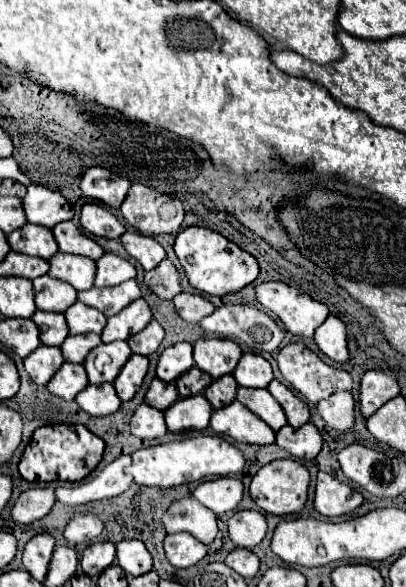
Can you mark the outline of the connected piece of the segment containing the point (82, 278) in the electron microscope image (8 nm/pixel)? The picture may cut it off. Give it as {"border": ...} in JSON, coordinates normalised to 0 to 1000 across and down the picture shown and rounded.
{"border":[[[135,431],[121,441],[121,472],[165,479],[190,496],[209,496],[229,489],[234,472],[234,445],[204,434],[165,434],[165,431]]]}

